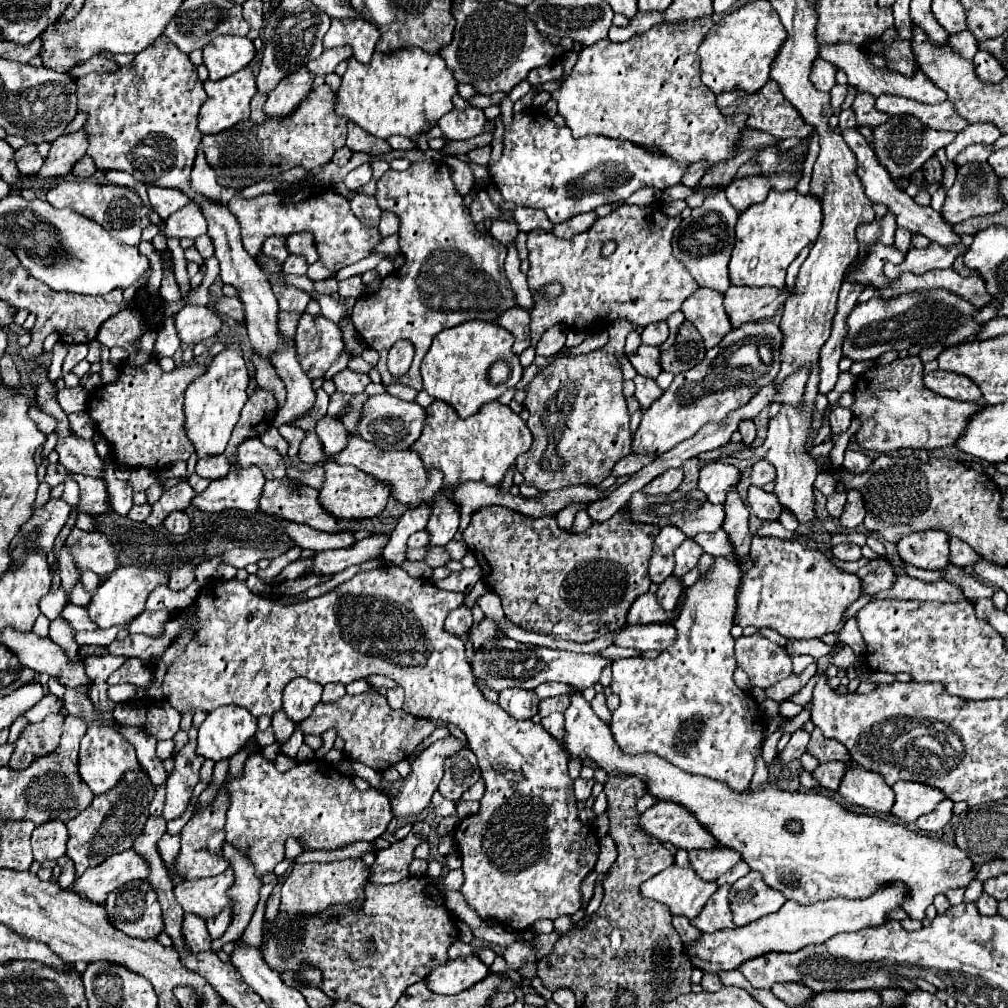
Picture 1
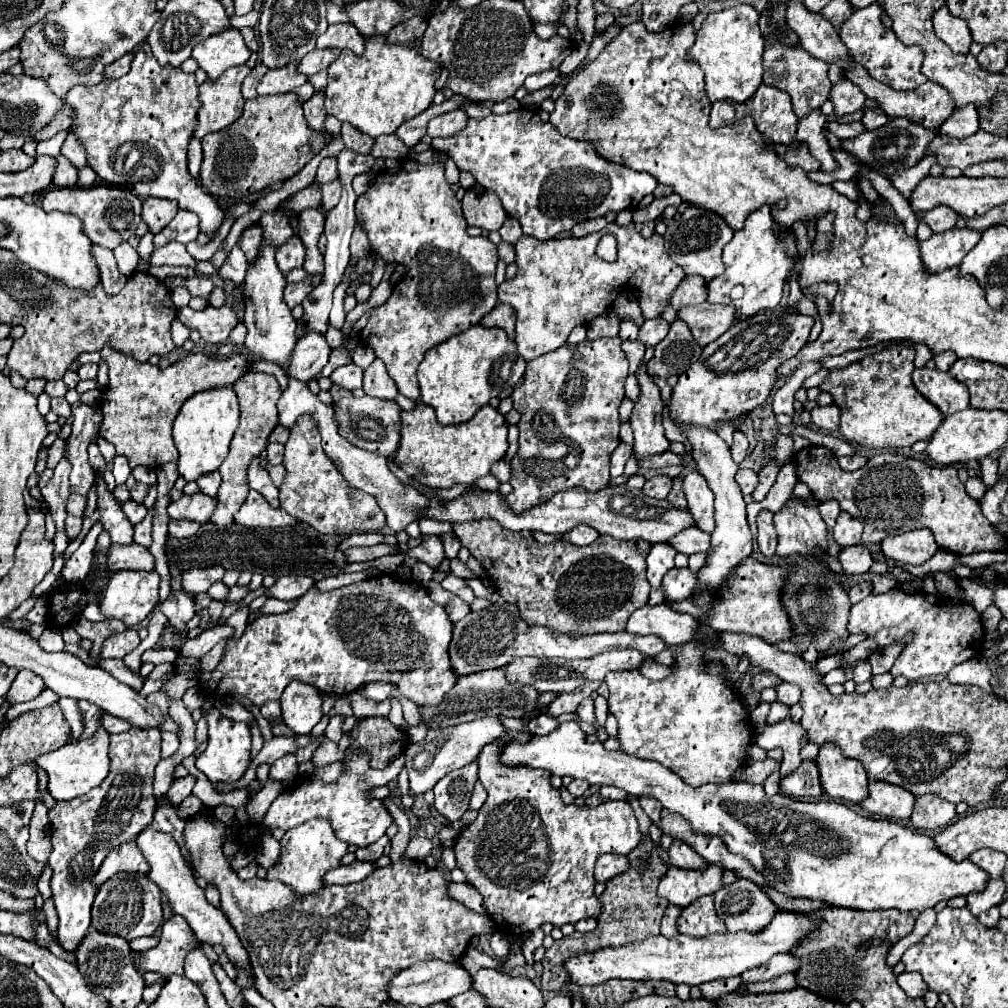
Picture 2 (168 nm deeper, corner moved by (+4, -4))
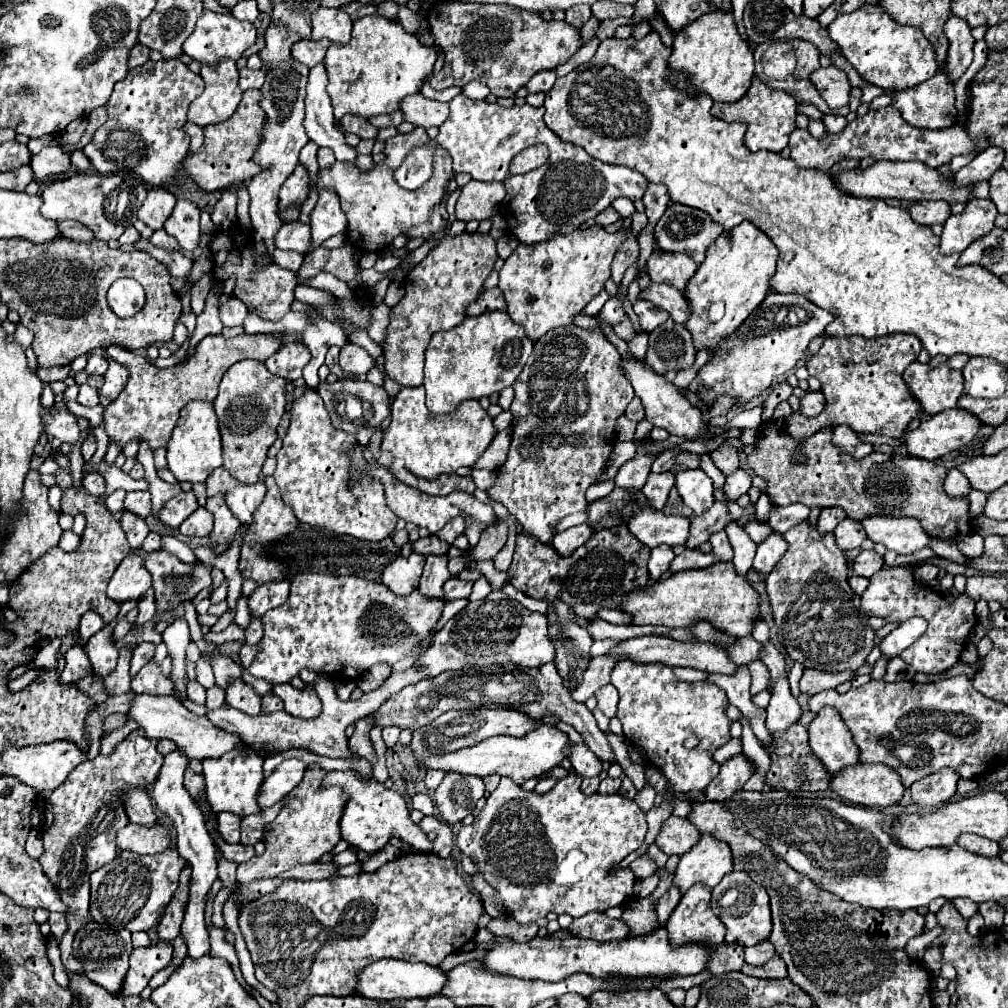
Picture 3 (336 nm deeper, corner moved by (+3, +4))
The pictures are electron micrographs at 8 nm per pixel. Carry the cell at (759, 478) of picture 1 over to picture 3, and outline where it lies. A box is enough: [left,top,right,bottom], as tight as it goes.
[723,469,751,501]

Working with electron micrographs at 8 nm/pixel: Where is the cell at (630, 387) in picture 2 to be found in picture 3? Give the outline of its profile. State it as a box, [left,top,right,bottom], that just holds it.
[625,397,643,423]

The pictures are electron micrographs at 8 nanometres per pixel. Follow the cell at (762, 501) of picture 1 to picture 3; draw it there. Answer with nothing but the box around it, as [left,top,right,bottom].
[753,529,787,575]

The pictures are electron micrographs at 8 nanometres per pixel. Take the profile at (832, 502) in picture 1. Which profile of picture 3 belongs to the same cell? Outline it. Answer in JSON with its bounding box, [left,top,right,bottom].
[817,507,845,533]

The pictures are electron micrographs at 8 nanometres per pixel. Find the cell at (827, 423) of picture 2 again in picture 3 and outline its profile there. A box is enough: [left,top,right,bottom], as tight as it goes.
[801,393,825,417]

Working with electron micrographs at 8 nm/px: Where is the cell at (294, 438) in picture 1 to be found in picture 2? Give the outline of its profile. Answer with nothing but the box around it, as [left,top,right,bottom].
[266,443,284,465]

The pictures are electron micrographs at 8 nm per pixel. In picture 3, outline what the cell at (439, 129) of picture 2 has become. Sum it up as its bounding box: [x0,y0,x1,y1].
[401,95,449,127]

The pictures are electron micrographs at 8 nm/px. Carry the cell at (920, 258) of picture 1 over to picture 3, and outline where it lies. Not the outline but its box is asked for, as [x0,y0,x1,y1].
[939,199,999,255]

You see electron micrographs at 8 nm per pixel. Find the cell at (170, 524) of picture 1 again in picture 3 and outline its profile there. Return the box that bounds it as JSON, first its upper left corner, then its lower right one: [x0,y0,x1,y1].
[179,507,213,535]

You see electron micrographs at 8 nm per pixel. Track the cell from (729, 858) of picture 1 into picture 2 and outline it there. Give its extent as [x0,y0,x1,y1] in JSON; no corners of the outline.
[668,839,706,869]

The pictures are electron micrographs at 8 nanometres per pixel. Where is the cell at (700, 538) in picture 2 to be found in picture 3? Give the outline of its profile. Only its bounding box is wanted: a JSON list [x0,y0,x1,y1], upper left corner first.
[629,511,691,547]

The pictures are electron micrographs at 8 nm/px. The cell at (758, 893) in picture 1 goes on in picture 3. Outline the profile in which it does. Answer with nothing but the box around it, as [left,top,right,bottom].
[711,871,771,947]

